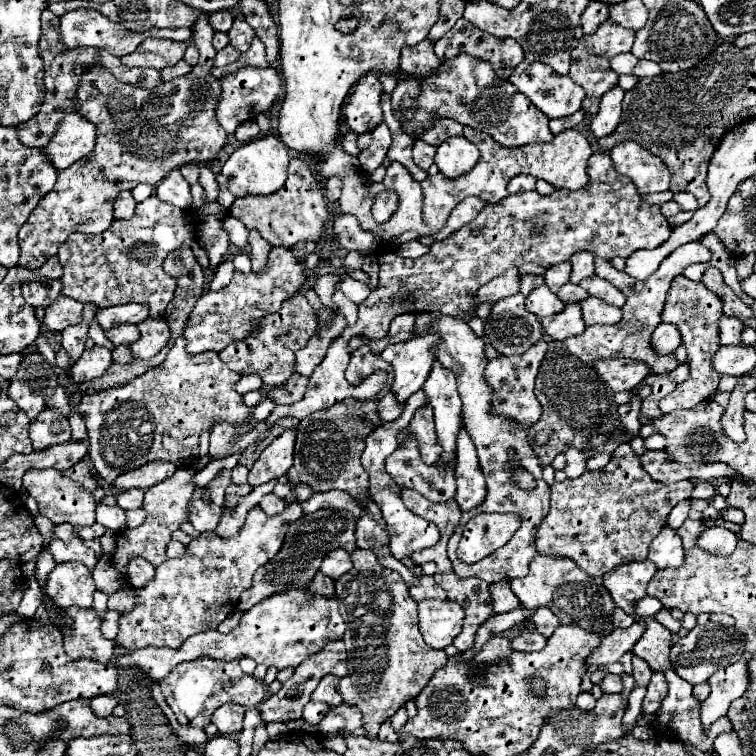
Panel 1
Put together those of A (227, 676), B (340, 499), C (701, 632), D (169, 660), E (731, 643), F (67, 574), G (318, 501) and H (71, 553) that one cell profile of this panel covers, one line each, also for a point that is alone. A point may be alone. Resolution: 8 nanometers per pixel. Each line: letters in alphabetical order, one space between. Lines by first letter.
A
B G
C E
D
F
H

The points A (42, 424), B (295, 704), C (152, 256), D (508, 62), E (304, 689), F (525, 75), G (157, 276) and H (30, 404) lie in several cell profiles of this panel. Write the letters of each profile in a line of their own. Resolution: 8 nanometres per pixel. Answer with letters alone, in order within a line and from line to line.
A
B E
C G
D
F
H

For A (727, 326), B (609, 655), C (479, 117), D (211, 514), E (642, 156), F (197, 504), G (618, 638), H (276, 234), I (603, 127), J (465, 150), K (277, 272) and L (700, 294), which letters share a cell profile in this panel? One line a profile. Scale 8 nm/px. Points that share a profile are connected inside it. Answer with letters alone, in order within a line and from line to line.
A
B G
C
D F
E
H
I
J
K
L

